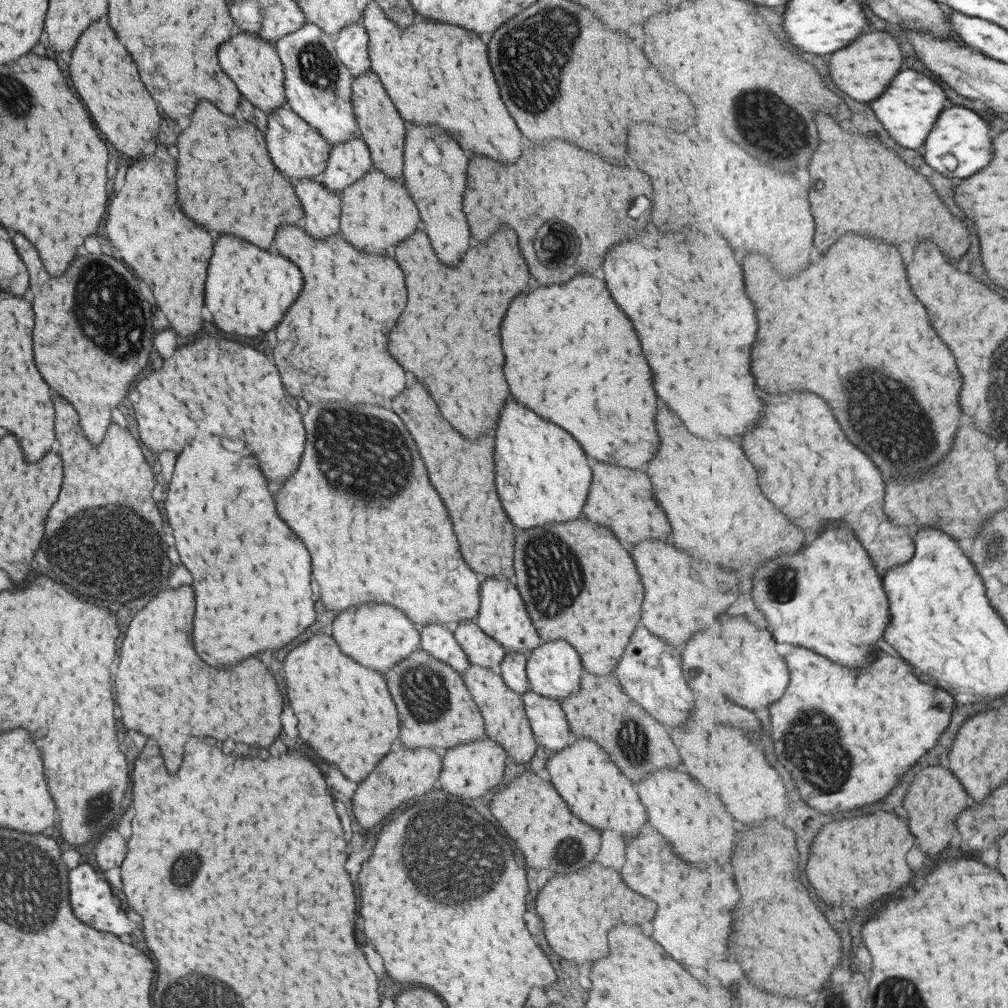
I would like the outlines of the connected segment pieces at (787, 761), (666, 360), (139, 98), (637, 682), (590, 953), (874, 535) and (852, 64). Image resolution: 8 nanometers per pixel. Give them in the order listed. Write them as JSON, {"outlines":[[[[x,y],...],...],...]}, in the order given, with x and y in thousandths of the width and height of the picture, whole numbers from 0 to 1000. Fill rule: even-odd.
{"outlines":[[[[790,642],[782,651],[782,659],[786,663],[786,675],[784,683],[781,685],[782,692],[778,690],[776,694],[778,696],[772,696],[772,698],[766,699],[766,716],[768,716],[768,730],[770,732],[770,742],[772,742],[772,752],[774,756],[788,768],[788,774],[792,778],[792,782],[796,784],[796,790],[798,794],[806,800],[806,802],[812,802],[813,806],[817,808],[833,808],[833,806],[841,806],[841,804],[851,804],[851,802],[857,802],[857,800],[865,800],[869,796],[873,796],[871,792],[879,792],[895,774],[895,770],[899,770],[925,742],[929,742],[929,738],[933,736],[935,728],[941,723],[943,716],[945,715],[945,709],[948,704],[948,692],[944,688],[940,688],[938,685],[935,683],[929,683],[929,681],[921,681],[917,679],[907,667],[905,667],[905,661],[899,659],[897,655],[891,655],[887,653],[885,649],[877,647],[873,649],[873,653],[869,655],[869,661],[863,661],[861,665],[853,665],[853,667],[847,667],[843,663],[837,663],[829,657],[825,657],[823,653],[817,653],[811,647],[804,645],[803,643]]],[[[643,222],[637,232],[629,234],[627,238],[623,238],[619,242],[609,244],[607,252],[603,252],[603,256],[599,258],[597,266],[599,266],[599,276],[601,276],[601,282],[603,282],[603,288],[605,288],[607,296],[609,296],[609,300],[623,312],[623,315],[627,317],[627,321],[629,321],[629,325],[633,329],[633,335],[635,335],[635,341],[637,341],[637,349],[639,349],[639,353],[641,353],[641,357],[643,357],[643,361],[647,365],[649,377],[653,377],[653,379],[649,379],[651,391],[663,401],[663,405],[667,405],[675,413],[675,417],[679,419],[683,429],[687,429],[687,431],[690,431],[694,435],[704,435],[704,433],[712,435],[714,431],[730,435],[730,433],[740,433],[742,429],[746,429],[754,421],[758,411],[760,411],[760,401],[758,401],[758,397],[752,391],[750,373],[746,371],[746,347],[748,347],[748,341],[752,337],[754,317],[752,317],[752,308],[750,308],[746,296],[740,292],[738,264],[732,260],[730,250],[724,244],[724,240],[716,232],[712,232],[712,234],[710,232],[698,234],[694,230],[685,230],[685,228],[669,232],[665,236],[665,234],[653,232],[649,222]]],[[[93,22],[79,36],[75,50],[71,52],[69,77],[105,139],[111,141],[111,145],[125,157],[139,155],[147,139],[151,139],[159,129],[157,107],[143,83],[139,81],[137,69],[127,50],[117,42],[105,22]]],[[[633,623],[619,647],[621,649],[617,649],[617,655],[611,661],[611,671],[619,687],[659,720],[679,720],[688,702],[688,692],[677,671],[673,645],[667,645],[667,641],[647,631],[641,623]]],[[[587,855],[571,867],[548,871],[532,891],[532,905],[540,915],[542,933],[550,944],[562,952],[569,952],[571,956],[581,956],[603,948],[603,923],[623,913],[629,913],[631,917],[645,915],[651,897],[627,885],[609,861]]],[[[788,389],[780,393],[766,393],[762,397],[762,415],[758,415],[758,423],[748,427],[738,437],[738,444],[746,458],[750,458],[754,466],[754,478],[758,478],[758,488],[770,502],[780,506],[782,514],[790,520],[802,520],[810,530],[813,530],[821,516],[837,516],[849,528],[851,534],[861,542],[866,557],[876,569],[893,560],[901,560],[910,547],[910,540],[898,523],[891,522],[879,510],[879,476],[873,464],[865,458],[865,454],[845,440],[835,427],[831,415],[827,413],[823,401],[808,389]]],[[[884,28],[878,31],[867,30],[862,32],[867,32],[867,34],[853,36],[853,40],[841,45],[839,50],[825,54],[825,60],[823,60],[827,81],[853,102],[871,99],[881,89],[885,79],[895,71],[897,60],[899,60],[897,50],[891,42],[896,38],[894,36],[887,38],[885,34],[881,34],[881,32],[887,32]]]]}

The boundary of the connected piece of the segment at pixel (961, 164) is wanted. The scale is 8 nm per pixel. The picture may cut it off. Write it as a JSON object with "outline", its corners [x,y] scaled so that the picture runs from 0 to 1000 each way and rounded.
{"outline":[[[942,107],[937,109],[937,115],[933,115],[933,121],[929,123],[921,136],[917,152],[923,165],[927,165],[931,171],[942,175],[942,177],[960,177],[964,173],[970,173],[974,167],[978,167],[986,157],[986,137],[984,129],[978,121],[978,117],[972,117],[962,107]]]}

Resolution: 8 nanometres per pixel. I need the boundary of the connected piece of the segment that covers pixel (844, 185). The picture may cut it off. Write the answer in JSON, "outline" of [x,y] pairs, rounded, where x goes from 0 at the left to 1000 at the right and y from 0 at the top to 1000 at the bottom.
{"outline":[[[813,113],[812,121],[813,135],[819,143],[810,149],[806,163],[806,202],[812,216],[812,234],[817,240],[810,240],[810,244],[815,246],[815,250],[821,250],[831,236],[845,228],[893,244],[897,240],[911,244],[915,238],[931,240],[942,261],[952,260],[962,250],[964,232],[960,224],[933,198],[929,187],[921,179],[915,179],[917,173],[907,171],[898,159],[888,150],[881,149],[873,139],[839,131],[821,113]]]}

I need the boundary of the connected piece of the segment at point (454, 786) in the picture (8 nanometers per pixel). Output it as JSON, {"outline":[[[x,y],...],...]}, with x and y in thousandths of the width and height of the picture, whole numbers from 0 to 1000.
{"outline":[[[483,729],[467,734],[464,738],[453,738],[450,742],[444,742],[438,754],[439,759],[436,770],[438,783],[458,792],[478,792],[480,788],[488,788],[500,772],[502,751],[501,744],[490,732]]]}

